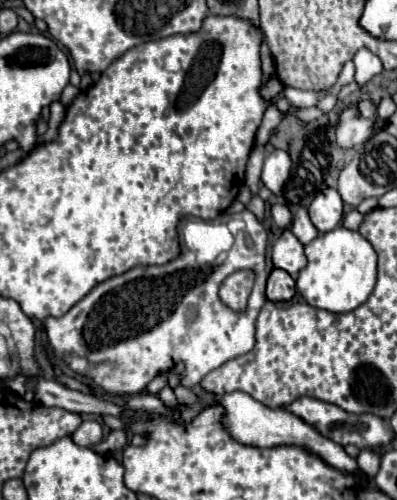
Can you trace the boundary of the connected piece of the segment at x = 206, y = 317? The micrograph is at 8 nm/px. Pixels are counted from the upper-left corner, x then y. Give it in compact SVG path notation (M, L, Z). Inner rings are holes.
M244 209L238 217L246 223L244 233L242 233L242 235L236 235L236 241L234 241L232 249L230 249L228 253L222 253L214 263L210 263L210 265L198 265L194 253L192 253L190 249L184 249L178 259L174 259L174 261L170 261L170 263L166 263L166 265L160 265L160 267L134 267L134 269L130 269L130 271L126 271L126 273L122 273L122 275L118 275L118 277L112 277L112 279L108 279L108 281L96 285L96 289L92 289L84 299L80 299L62 319L52 319L52 317L46 319L46 333L48 333L50 347L54 349L54 355L56 355L70 371L74 371L76 375L88 379L88 381L90 381L92 385L96 385L98 389L110 389L110 393L138 393L138 391L142 391L156 375L170 371L176 363L184 363L186 367L194 369L194 385L200 385L200 381L202 381L212 369L218 369L218 367L224 365L226 361L230 361L230 359L234 359L234 357L238 357L238 355L248 353L248 351L254 347L254 323L256 323L258 311L260 311L262 305L266 303L266 295L264 295L264 287L266 287L266 279L268 279L266 263L264 263L264 257L266 257L266 231L264 231L262 223L258 223L256 217L254 217L248 209ZM238 269L256 269L256 285L254 285L254 289L252 289L250 303L248 303L248 309L246 309L244 313L234 313L232 309L228 309L226 305L222 305L222 301L220 301L220 297L218 297L218 287L220 287L222 279L226 279L230 273L234 273L234 271L238 271Z

